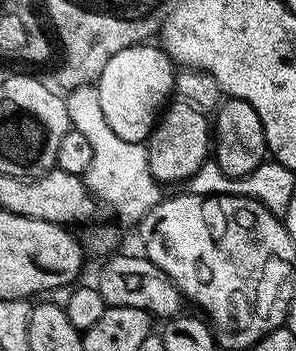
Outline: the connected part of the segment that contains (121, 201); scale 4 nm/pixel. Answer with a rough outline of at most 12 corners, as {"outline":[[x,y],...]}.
{"outline":[[95,85],[67,91],[71,129],[94,151],[82,175],[97,202],[138,224],[162,200],[145,151],[112,170],[114,136]]}

